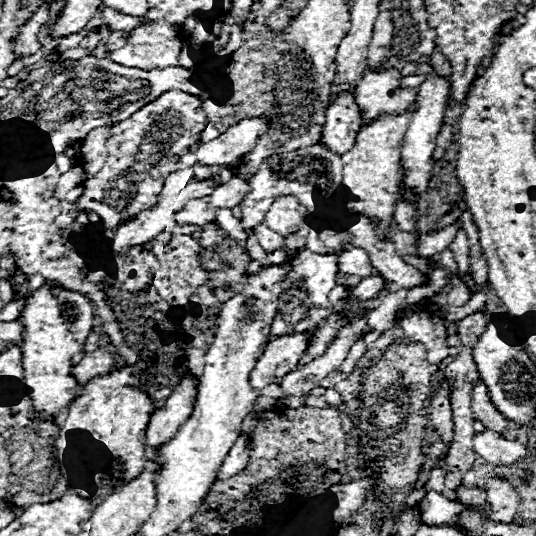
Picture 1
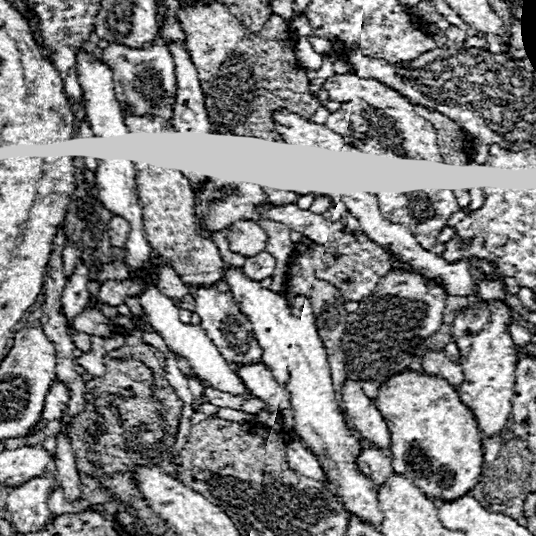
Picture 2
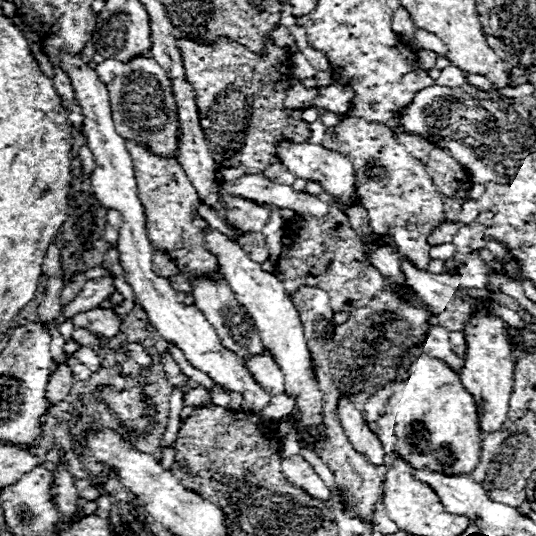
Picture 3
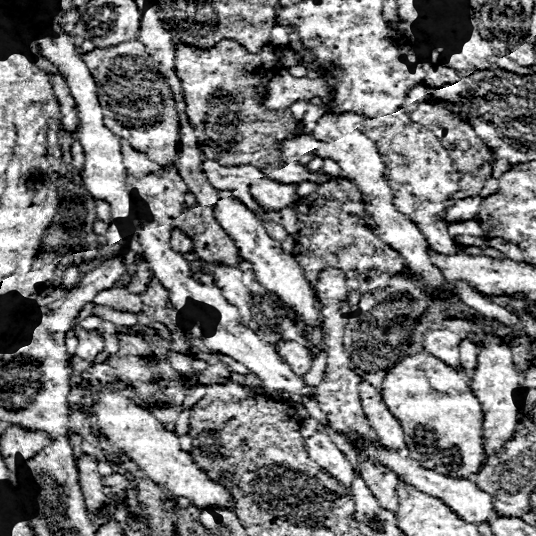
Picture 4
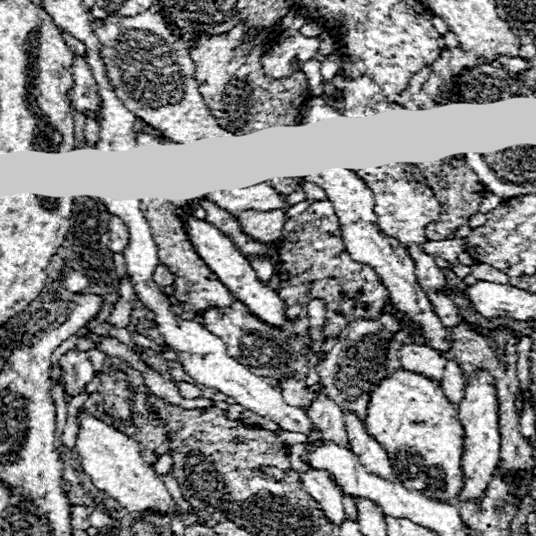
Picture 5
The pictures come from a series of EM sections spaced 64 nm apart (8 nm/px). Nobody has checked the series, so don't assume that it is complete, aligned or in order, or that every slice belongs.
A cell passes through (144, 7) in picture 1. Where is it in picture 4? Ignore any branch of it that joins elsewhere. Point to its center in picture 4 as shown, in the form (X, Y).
(390, 8)

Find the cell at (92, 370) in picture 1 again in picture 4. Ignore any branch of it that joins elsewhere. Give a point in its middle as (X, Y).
(445, 344)

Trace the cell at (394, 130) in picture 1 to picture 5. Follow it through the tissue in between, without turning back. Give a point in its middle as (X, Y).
(196, 287)

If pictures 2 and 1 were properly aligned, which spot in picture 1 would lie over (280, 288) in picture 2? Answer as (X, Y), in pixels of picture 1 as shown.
(250, 265)

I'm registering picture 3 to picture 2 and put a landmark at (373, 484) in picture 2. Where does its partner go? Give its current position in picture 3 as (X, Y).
(366, 493)

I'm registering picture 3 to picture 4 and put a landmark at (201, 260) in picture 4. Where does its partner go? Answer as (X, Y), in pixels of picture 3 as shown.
(181, 282)

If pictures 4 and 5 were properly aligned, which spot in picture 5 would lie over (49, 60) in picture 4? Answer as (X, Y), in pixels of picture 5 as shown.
(63, 29)

